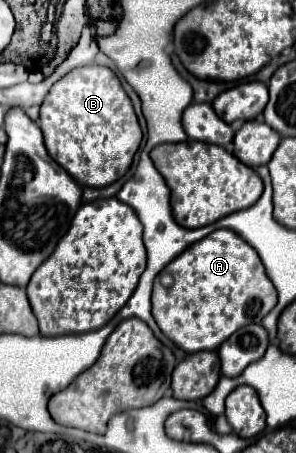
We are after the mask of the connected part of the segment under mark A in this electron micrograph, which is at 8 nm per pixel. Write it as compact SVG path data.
M215 230L203 240L191 244L185 252L181 252L175 260L171 260L165 268L173 276L173 284L169 288L163 288L159 278L153 286L153 318L161 332L181 350L185 352L199 352L199 350L217 350L225 338L229 338L235 330L241 326L247 326L249 322L261 324L261 320L271 312L271 308L277 304L277 290L273 282L269 280L265 266L255 252L253 246L249 246L239 234L233 230Z

